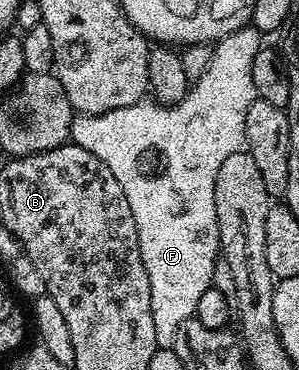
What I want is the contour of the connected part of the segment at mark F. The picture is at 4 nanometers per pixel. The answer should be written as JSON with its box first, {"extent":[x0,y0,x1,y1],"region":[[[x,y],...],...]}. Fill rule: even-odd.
{"extent":[69,24,263,346],"region":[[[252,24],[244,25],[213,45],[207,71],[203,71],[198,81],[192,82],[188,95],[177,105],[163,105],[146,99],[138,105],[109,109],[105,113],[83,113],[74,116],[71,123],[69,136],[72,144],[83,147],[83,151],[91,151],[100,161],[107,163],[107,167],[111,167],[111,175],[115,175],[119,187],[123,187],[123,195],[127,195],[127,204],[131,206],[131,215],[135,215],[139,251],[151,283],[151,319],[155,319],[158,346],[172,346],[179,327],[193,316],[203,291],[212,286],[215,263],[221,251],[219,223],[215,215],[215,179],[227,155],[235,155],[246,148],[247,107],[258,100],[255,79],[251,79],[251,65],[262,47],[263,34]],[[145,149],[158,149],[165,160],[158,177],[141,173],[141,156]]]}

